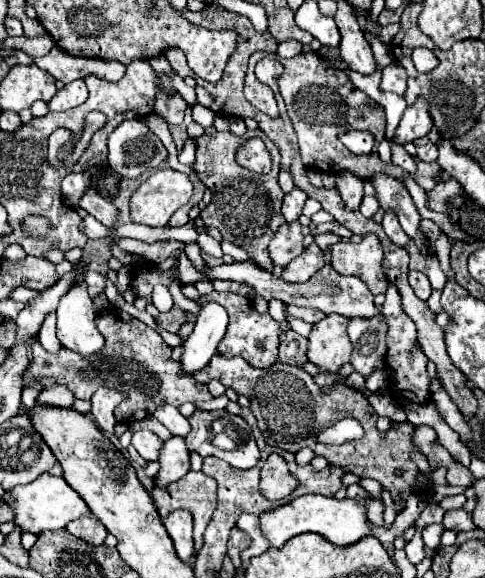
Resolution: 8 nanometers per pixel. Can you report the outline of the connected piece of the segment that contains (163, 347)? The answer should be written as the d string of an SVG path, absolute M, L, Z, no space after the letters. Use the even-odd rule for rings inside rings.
M102 309L96 313L96 327L104 335L102 351L80 357L78 353L64 349L56 355L48 353L36 339L32 339L32 359L28 369L22 375L22 387L32 385L32 381L40 383L42 389L50 389L52 385L66 385L76 399L90 401L98 387L118 389L128 395L122 405L116 407L114 415L120 423L134 423L154 409L154 405L174 405L180 407L182 403L190 401L210 401L212 395L206 385L198 383L194 377L180 377L178 369L180 363L170 359L171 349L166 345L160 333L150 329L148 325L140 323L138 319L130 317L122 309ZM130 409L130 413L128 413ZM146 411L146 413L142 413Z

